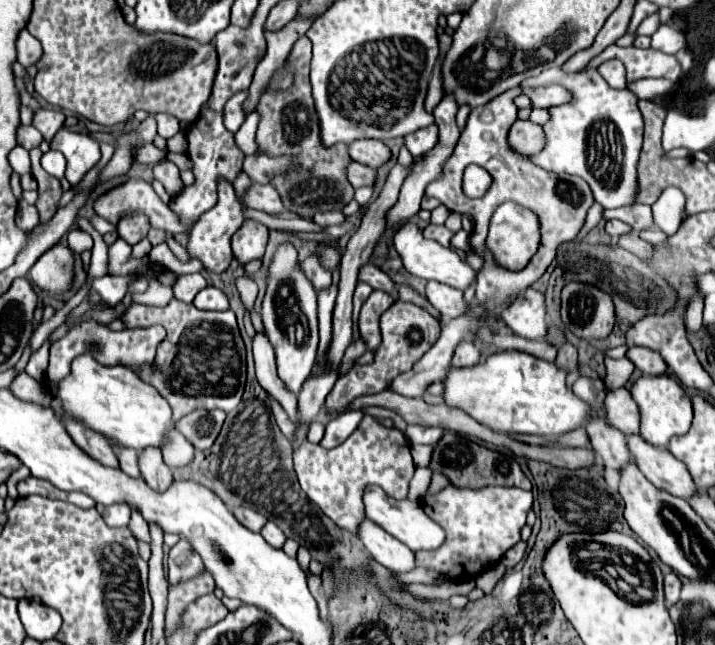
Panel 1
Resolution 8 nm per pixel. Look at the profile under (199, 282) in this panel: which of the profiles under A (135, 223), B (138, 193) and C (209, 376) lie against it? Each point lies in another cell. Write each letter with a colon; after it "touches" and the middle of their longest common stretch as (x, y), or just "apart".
A: apart
B: apart
C: touches (182, 300)

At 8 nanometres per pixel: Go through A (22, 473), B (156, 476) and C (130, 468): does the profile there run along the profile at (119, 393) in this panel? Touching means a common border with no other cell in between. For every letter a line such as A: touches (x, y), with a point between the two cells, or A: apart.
A: apart
B: touches (148, 446)
C: touches (126, 446)

